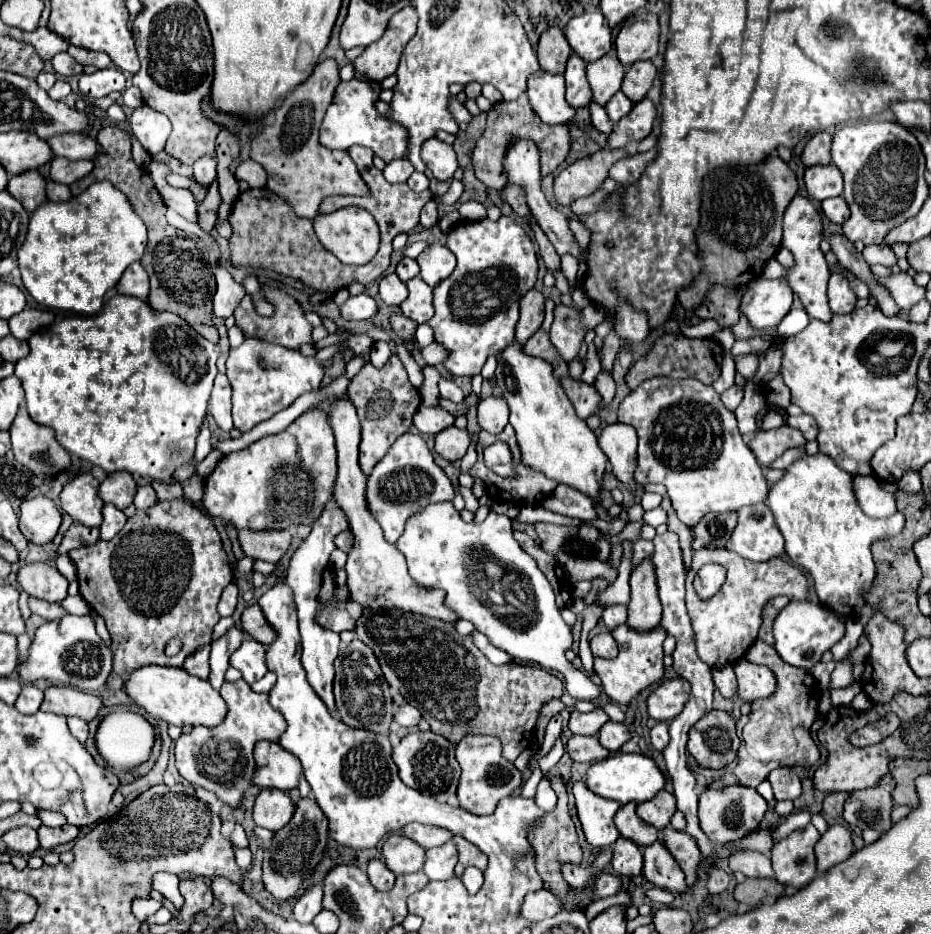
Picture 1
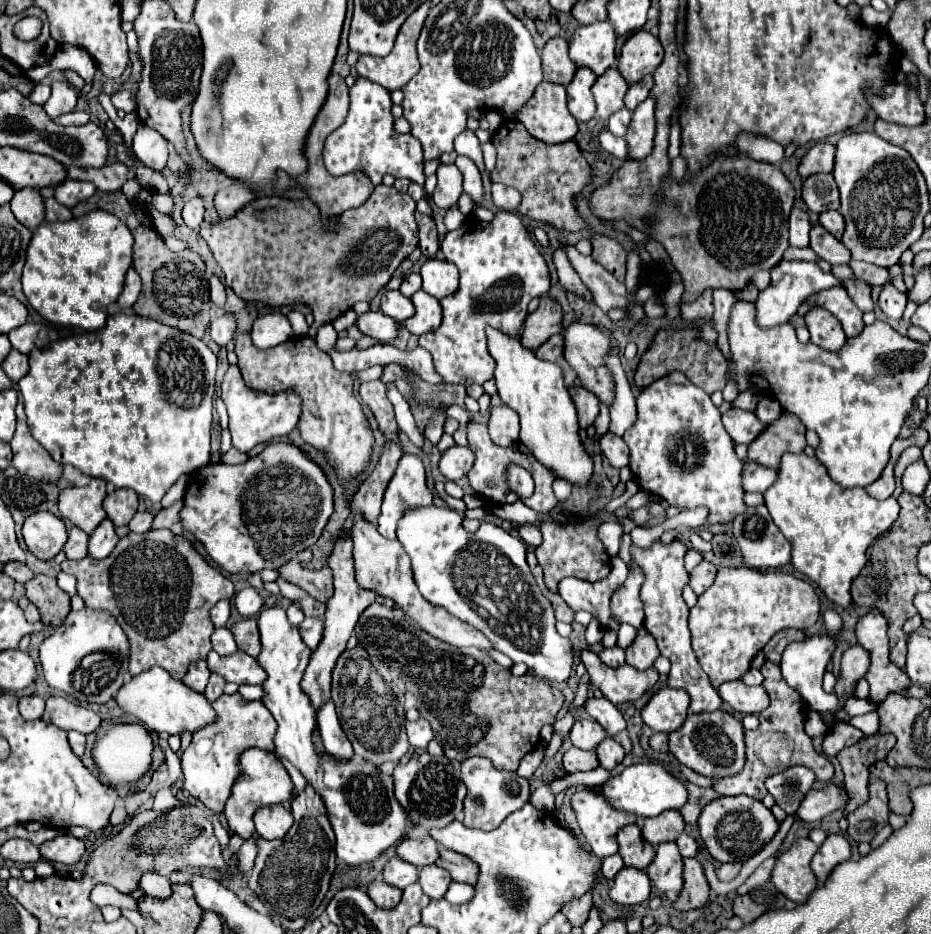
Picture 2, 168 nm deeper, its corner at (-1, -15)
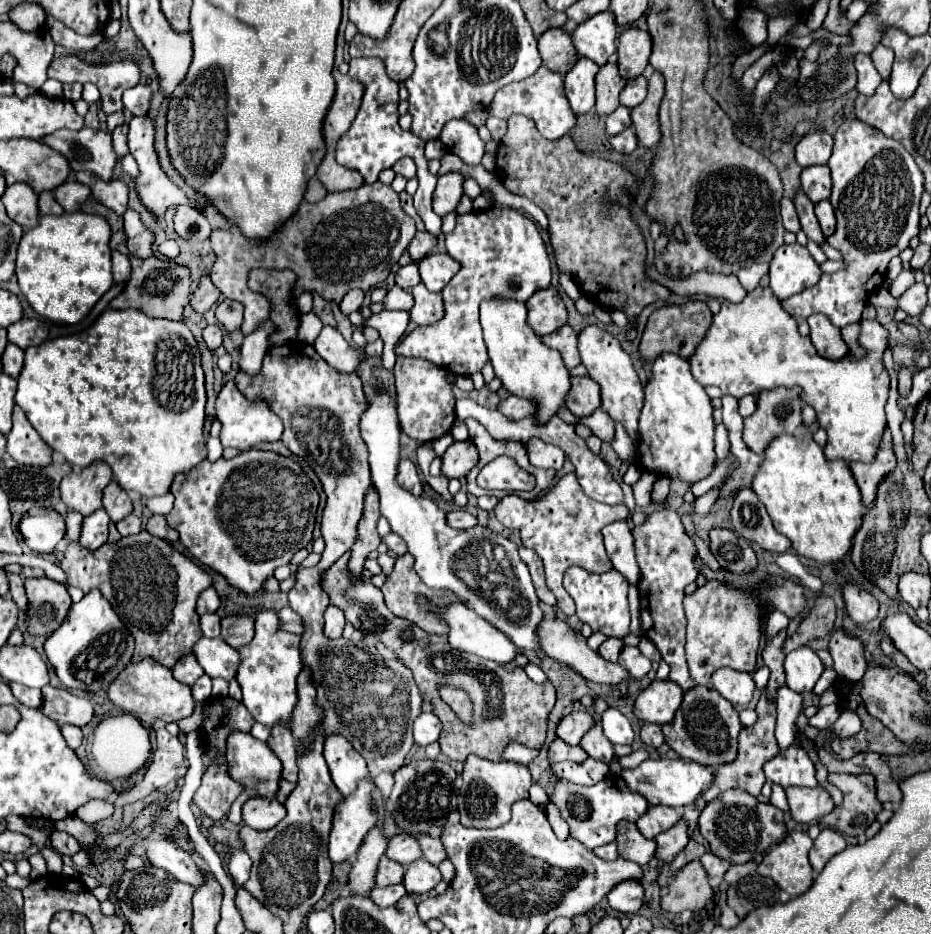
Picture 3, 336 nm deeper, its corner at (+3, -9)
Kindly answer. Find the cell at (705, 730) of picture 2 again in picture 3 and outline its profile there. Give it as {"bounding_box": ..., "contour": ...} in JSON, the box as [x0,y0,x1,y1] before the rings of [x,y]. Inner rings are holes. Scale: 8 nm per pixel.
{"bounding_box":[662,686,742,766],"contour":[[[696,686],[684,694],[684,702],[676,712],[676,718],[670,724],[662,726],[666,744],[680,756],[704,756],[704,760],[692,762],[708,762],[702,766],[722,766],[736,760],[738,754],[738,732],[742,724],[734,706],[724,700],[712,686]]]}

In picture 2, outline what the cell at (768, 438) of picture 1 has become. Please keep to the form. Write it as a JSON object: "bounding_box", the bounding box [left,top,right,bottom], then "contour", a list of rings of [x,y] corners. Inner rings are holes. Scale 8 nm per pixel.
{"bounding_box":[748,412,806,470],"contour":[[[782,412],[780,418],[768,424],[760,432],[760,436],[756,436],[748,444],[748,458],[776,470],[780,464],[780,456],[784,452],[800,454],[804,450],[806,446],[804,434],[806,428],[794,414]]]}

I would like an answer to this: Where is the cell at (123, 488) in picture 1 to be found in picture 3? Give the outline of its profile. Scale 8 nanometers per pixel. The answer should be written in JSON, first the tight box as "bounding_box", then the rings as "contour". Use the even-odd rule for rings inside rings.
{"bounding_box":[104,480,132,522],"contour":[[[112,480],[104,488],[104,510],[108,512],[108,516],[114,522],[120,522],[122,518],[126,518],[132,512],[132,502],[130,502],[126,490],[120,488],[120,484],[116,480]]]}

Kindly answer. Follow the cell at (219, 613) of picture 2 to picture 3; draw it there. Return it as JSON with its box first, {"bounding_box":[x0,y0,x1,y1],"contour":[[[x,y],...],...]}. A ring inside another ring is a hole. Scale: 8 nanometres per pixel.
{"bounding_box":[196,588,220,614],"contour":[[[206,588],[200,596],[198,596],[198,604],[196,604],[196,612],[198,614],[208,614],[208,612],[216,612],[220,608],[220,596],[214,588]]]}

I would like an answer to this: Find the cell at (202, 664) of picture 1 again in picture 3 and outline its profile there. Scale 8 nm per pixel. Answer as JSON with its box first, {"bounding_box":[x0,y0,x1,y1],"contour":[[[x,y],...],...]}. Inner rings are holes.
{"bounding_box":[172,654,204,686],"contour":[[[194,654],[180,658],[180,660],[176,662],[176,666],[172,668],[172,672],[174,672],[174,678],[176,678],[178,682],[188,684],[188,686],[192,686],[192,684],[204,674],[204,670],[202,670],[202,666],[198,664],[198,660],[196,660]]]}

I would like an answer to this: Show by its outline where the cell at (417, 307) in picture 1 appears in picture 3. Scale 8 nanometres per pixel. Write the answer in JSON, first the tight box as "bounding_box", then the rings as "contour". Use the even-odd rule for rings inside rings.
{"bounding_box":[410,284,444,326],"contour":[[[418,284],[410,290],[414,296],[414,308],[410,310],[410,320],[418,326],[424,324],[434,324],[444,316],[444,306],[442,306],[442,296],[436,292],[426,290],[424,284]]]}

